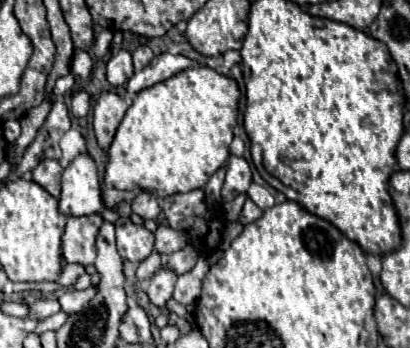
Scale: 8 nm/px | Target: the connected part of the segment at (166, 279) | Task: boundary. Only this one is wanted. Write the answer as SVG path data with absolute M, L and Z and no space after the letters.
M169 268L157 270L157 272L153 274L153 278L151 278L151 282L147 284L147 296L149 296L149 300L151 300L155 306L163 308L165 302L167 302L167 300L171 298L171 294L173 294L175 282L177 282L177 274L175 274L173 270L169 270Z

